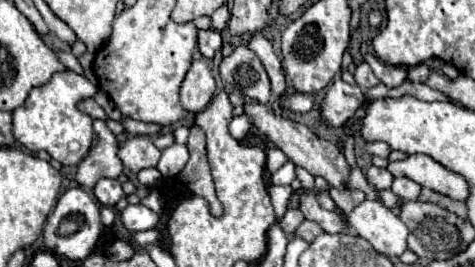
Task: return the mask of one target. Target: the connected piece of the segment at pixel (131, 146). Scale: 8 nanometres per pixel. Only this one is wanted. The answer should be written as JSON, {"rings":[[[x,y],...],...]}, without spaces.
{"rings":[[[131,136],[119,148],[119,158],[121,158],[123,166],[133,172],[157,166],[159,156],[161,156],[161,150],[155,148],[155,144],[149,136]]]}

